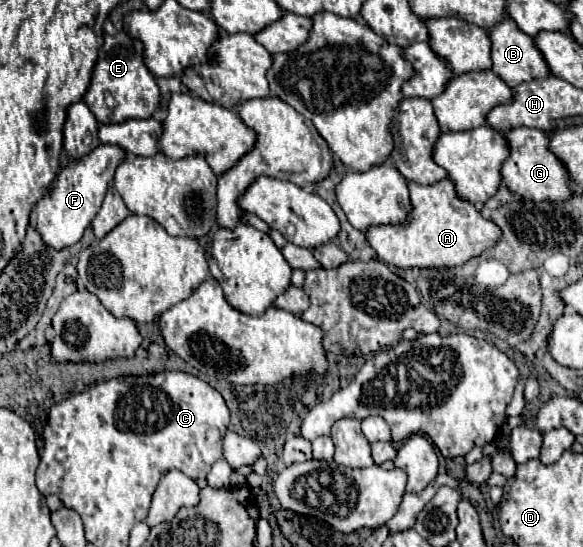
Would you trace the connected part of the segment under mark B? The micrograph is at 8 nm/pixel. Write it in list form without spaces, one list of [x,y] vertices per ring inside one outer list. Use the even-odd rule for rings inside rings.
[[[507,18],[505,22],[493,26],[487,30],[489,38],[493,42],[493,50],[491,50],[491,58],[493,58],[493,72],[507,82],[507,86],[515,88],[519,86],[519,82],[531,82],[531,78],[551,78],[551,70],[543,58],[543,54],[539,54],[539,48],[535,46],[535,40],[527,34],[523,34],[515,22],[511,18]]]

